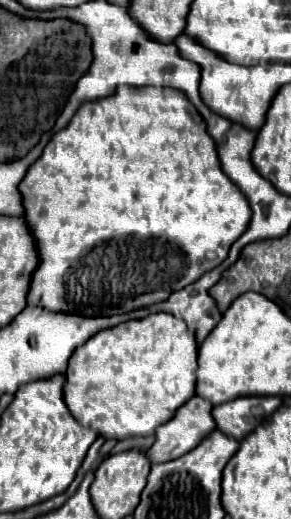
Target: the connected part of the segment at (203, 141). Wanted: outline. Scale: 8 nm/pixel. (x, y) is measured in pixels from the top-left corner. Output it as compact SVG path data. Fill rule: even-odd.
M119 86L113 96L81 104L75 116L71 118L69 126L55 132L51 140L47 142L43 154L37 158L37 162L29 166L19 190L21 190L23 206L25 206L23 218L35 240L37 256L39 256L37 270L33 270L29 290L27 290L27 306L37 306L49 312L77 314L77 316L87 316L87 318L129 314L133 310L167 300L171 292L185 288L187 284L203 276L205 272L219 266L227 258L231 244L245 232L251 220L249 202L239 192L239 188L223 174L219 166L215 142L207 134L201 114L195 110L195 106L189 106L189 100L185 98L183 92L173 90L173 88Z

